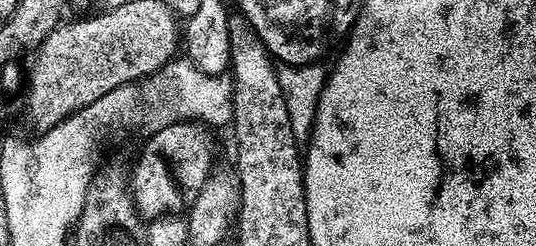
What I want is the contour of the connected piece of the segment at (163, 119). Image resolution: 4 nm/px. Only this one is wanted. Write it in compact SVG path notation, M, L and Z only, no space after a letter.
M176 56L166 62L156 73L140 78L137 117L146 122L146 136L174 123L197 120L212 126L229 125L234 118L233 79L226 74L201 72L193 61Z

